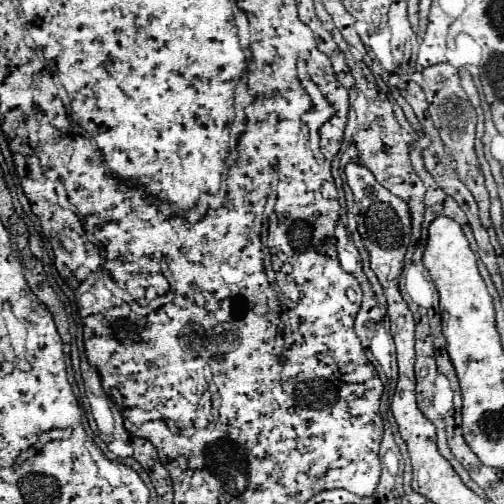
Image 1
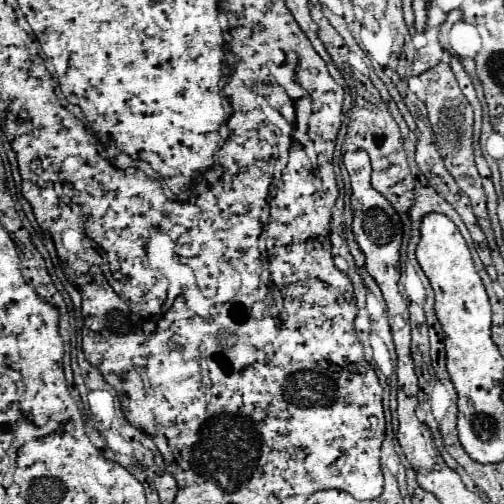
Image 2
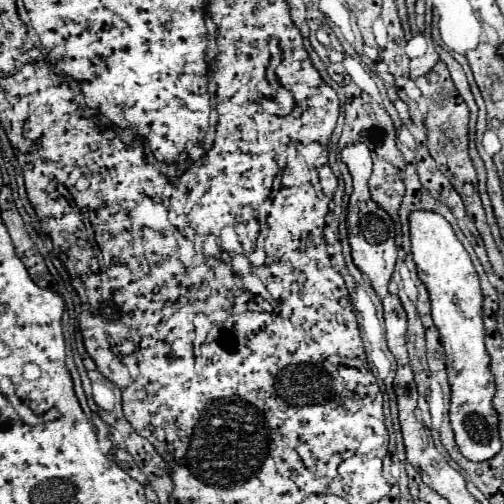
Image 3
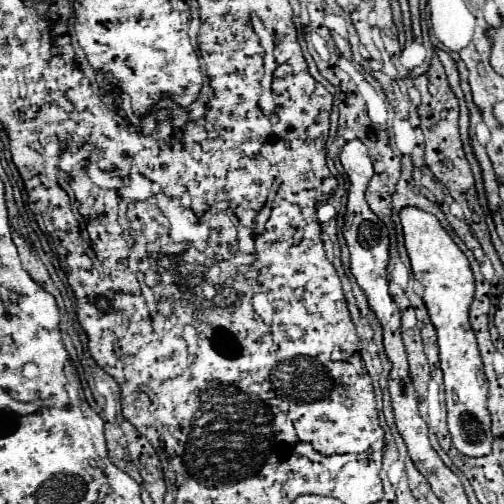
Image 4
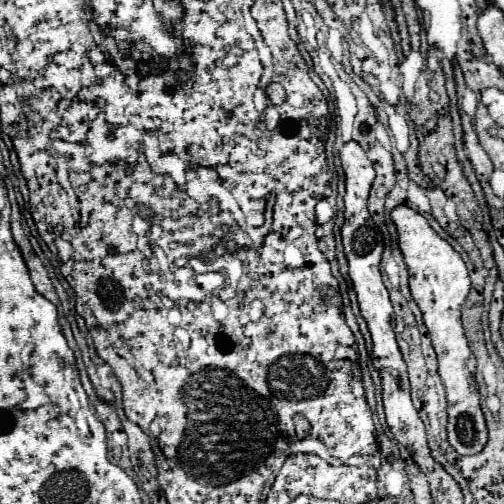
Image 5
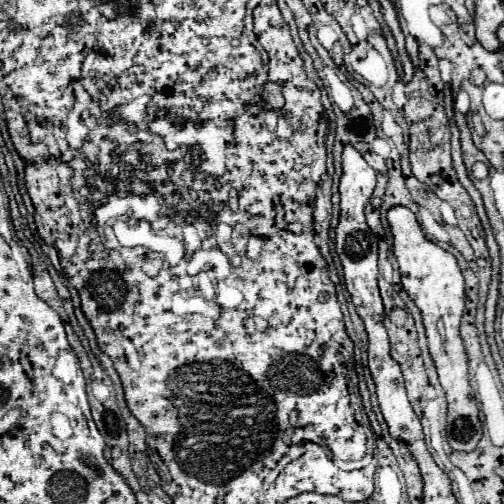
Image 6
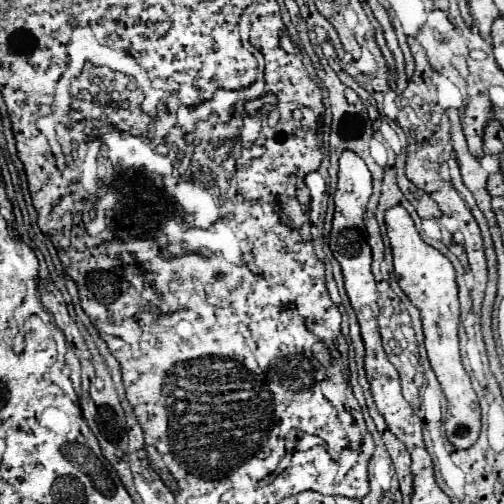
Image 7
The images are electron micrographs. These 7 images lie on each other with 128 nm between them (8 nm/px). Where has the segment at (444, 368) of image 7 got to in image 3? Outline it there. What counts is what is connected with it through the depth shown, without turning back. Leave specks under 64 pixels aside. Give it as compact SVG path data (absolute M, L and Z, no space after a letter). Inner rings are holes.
M412 212L410 214L410 238L412 256L418 266L418 278L426 284L430 299L430 314L442 336L446 350L446 370L452 388L450 422L456 434L460 452L472 462L484 462L494 458L500 448L498 412L492 406L496 392L494 374L490 370L490 354L484 346L486 330L482 318L482 290L480 280L470 260L470 254L456 238L452 226L436 212Z

